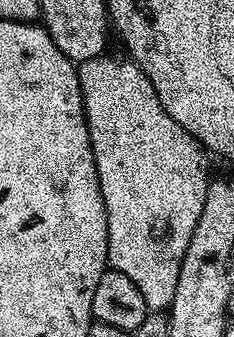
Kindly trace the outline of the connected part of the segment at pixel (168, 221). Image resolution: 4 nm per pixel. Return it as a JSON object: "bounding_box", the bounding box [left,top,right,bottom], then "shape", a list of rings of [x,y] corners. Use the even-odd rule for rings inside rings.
{"bounding_box":[78,56,210,312],"shape":[[[124,56],[108,57],[91,58],[78,66],[84,115],[108,217],[108,264],[111,269],[122,272],[122,276],[134,280],[149,311],[164,312],[174,300],[178,272],[182,272],[182,260],[186,248],[190,248],[190,236],[194,236],[198,216],[202,216],[202,204],[206,204],[210,181],[208,166],[204,163],[206,151],[197,138],[190,136],[190,132],[186,132],[178,120],[173,120],[166,108],[162,108],[154,84],[150,84],[146,72],[142,72],[137,62]]]}

